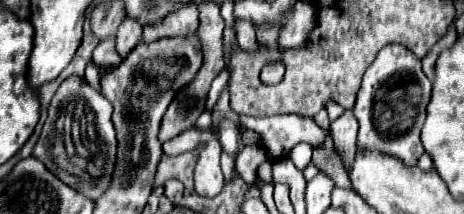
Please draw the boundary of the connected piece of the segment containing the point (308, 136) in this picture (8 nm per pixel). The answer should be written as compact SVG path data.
M239 114L239 124L245 130L259 134L261 146L271 162L285 160L291 150L301 142L307 142L317 148L329 136L329 132L319 128L313 118L303 118L297 114L281 114L269 118L253 118Z

